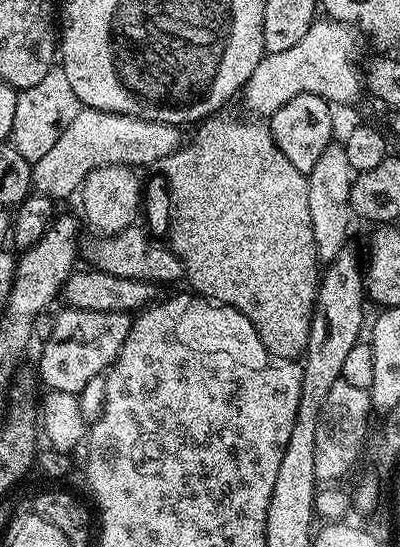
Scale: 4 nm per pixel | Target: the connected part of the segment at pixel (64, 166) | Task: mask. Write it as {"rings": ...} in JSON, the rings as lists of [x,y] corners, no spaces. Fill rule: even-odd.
{"rings":[[[83,107],[76,119],[64,127],[64,135],[60,135],[54,146],[33,162],[32,179],[37,192],[45,193],[55,203],[62,203],[65,197],[73,193],[75,196],[81,190],[83,181],[93,169],[105,165],[157,166],[165,157],[182,148],[182,133],[183,130],[176,125]]]}

